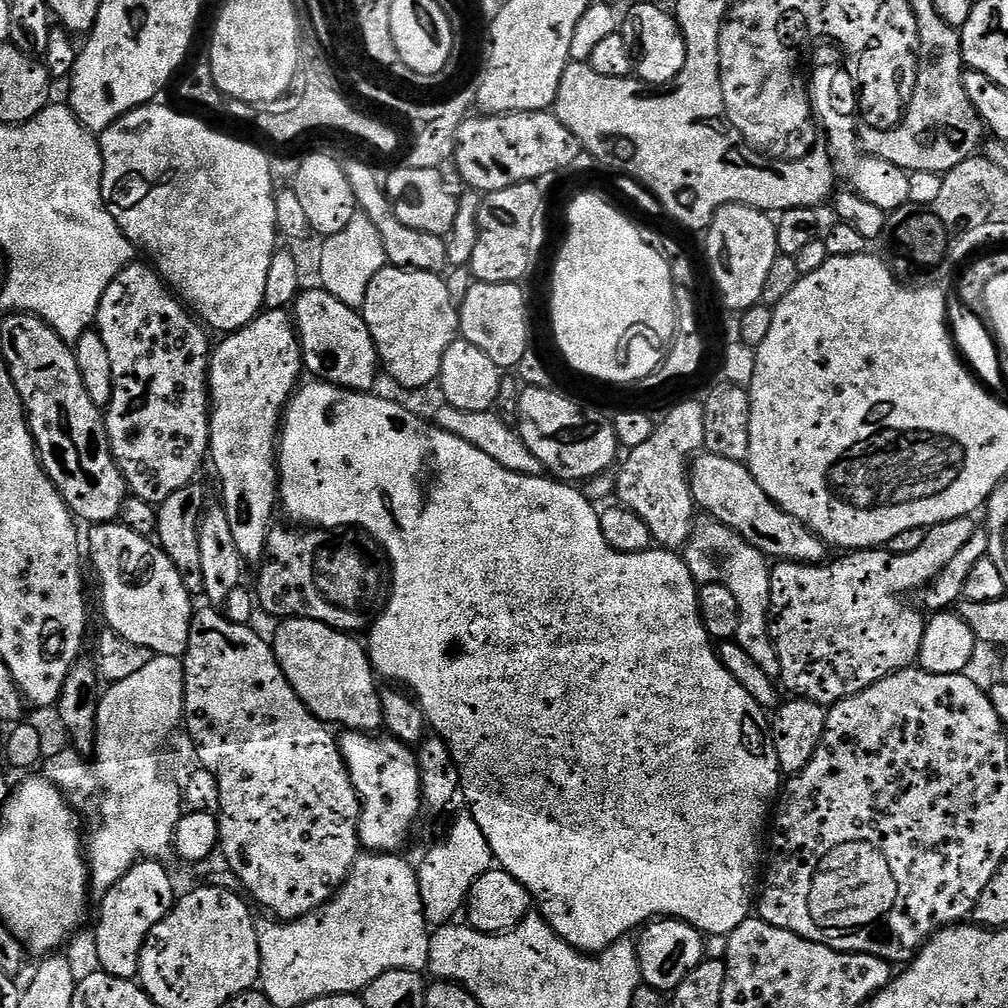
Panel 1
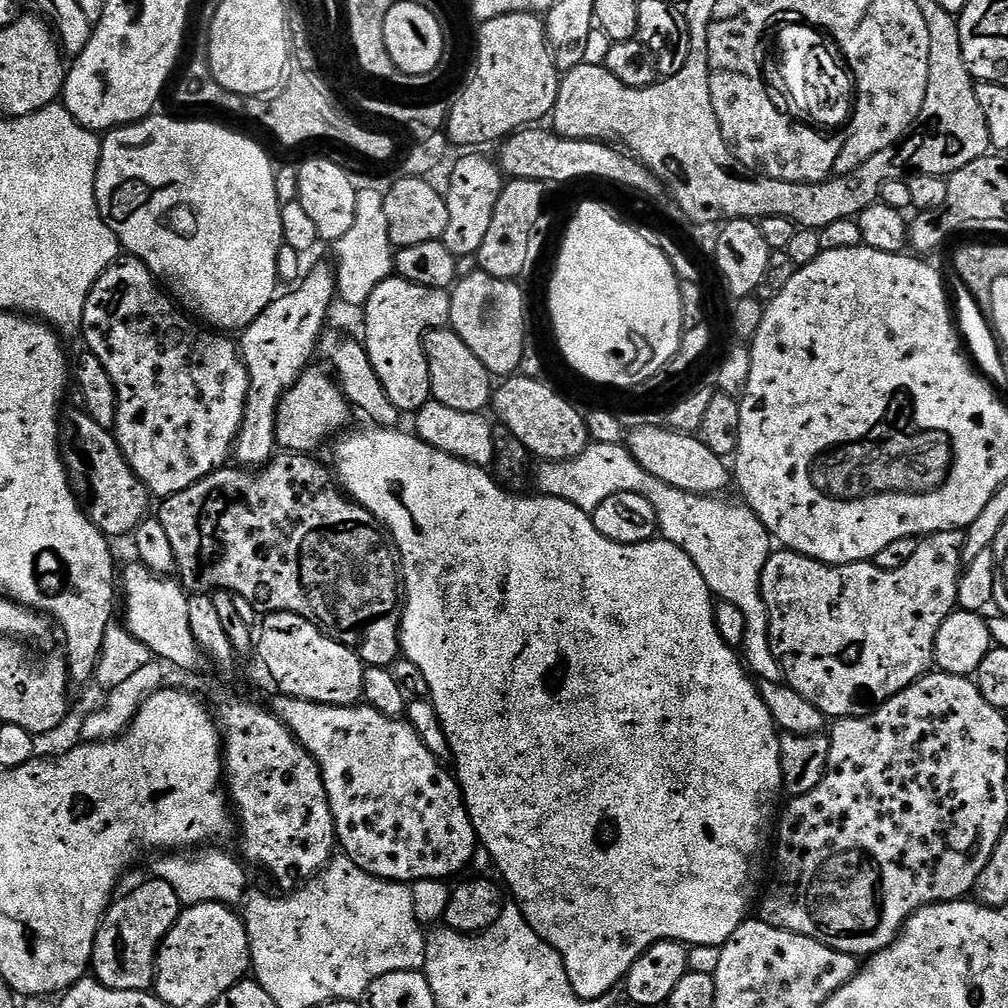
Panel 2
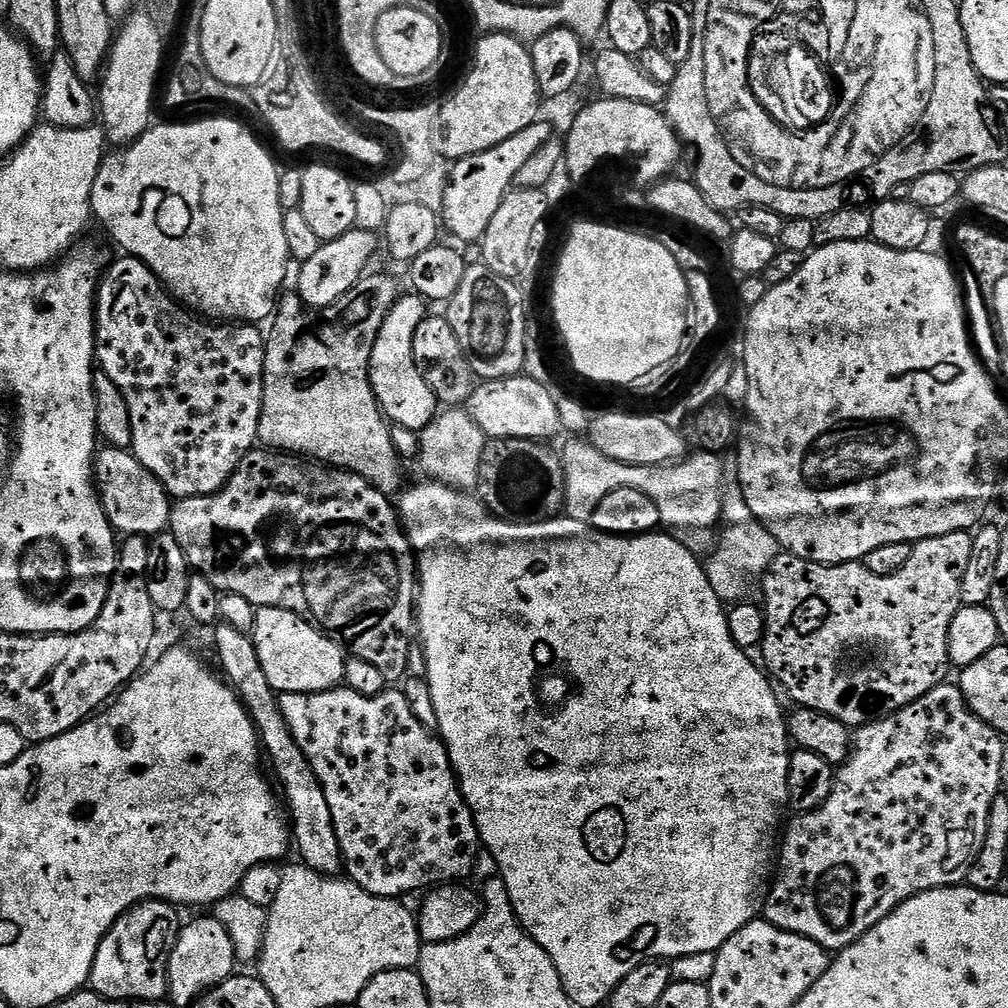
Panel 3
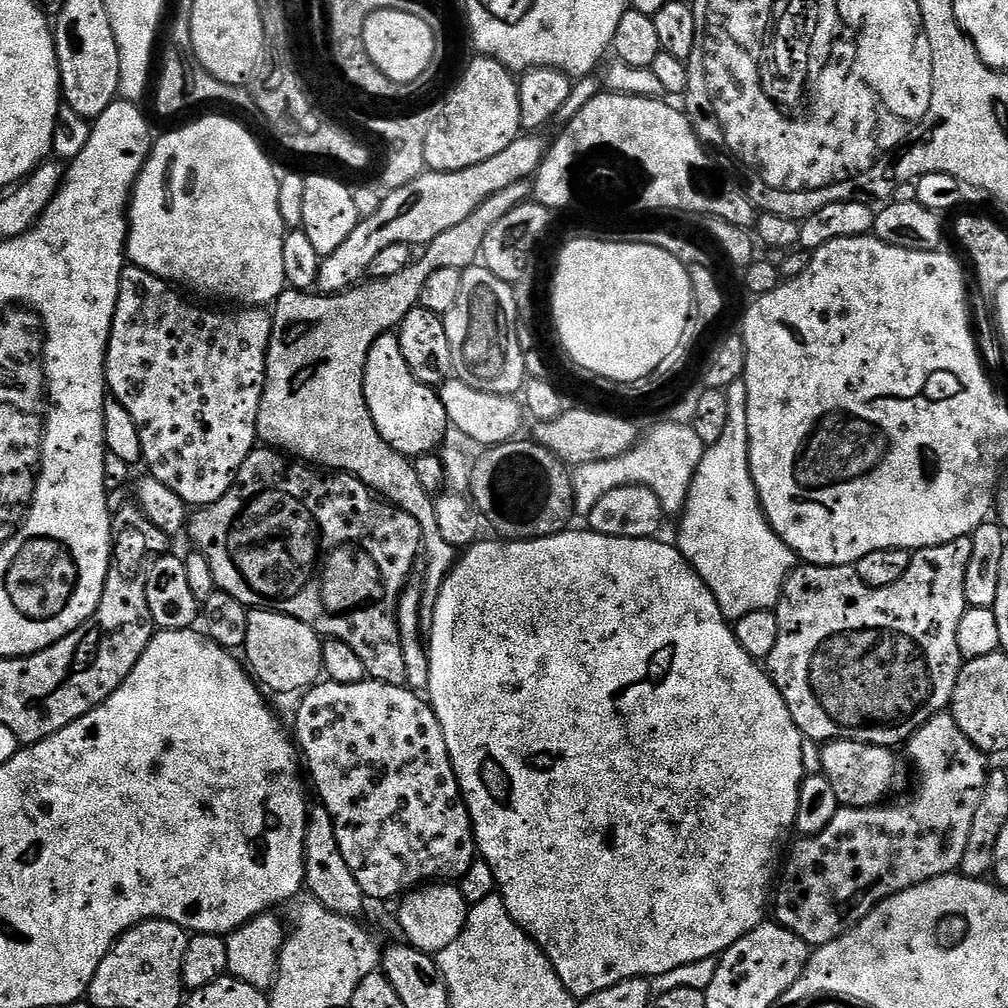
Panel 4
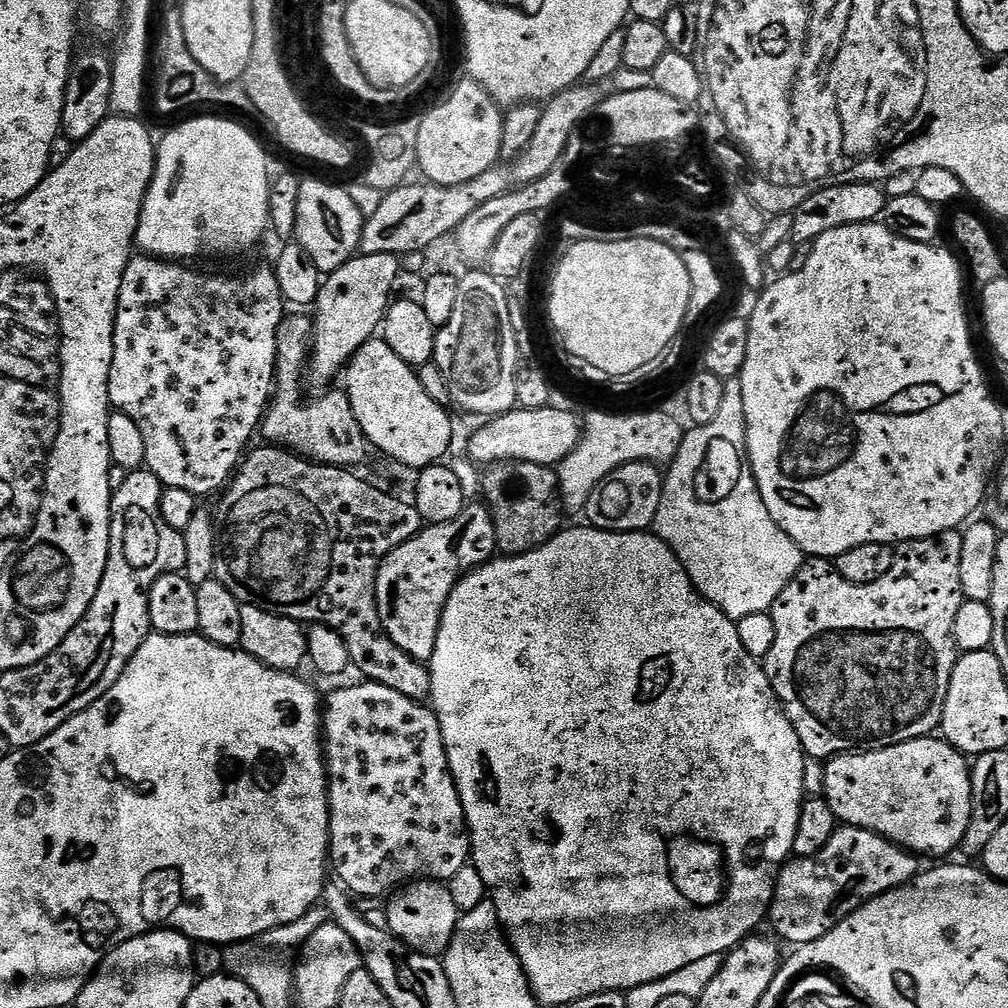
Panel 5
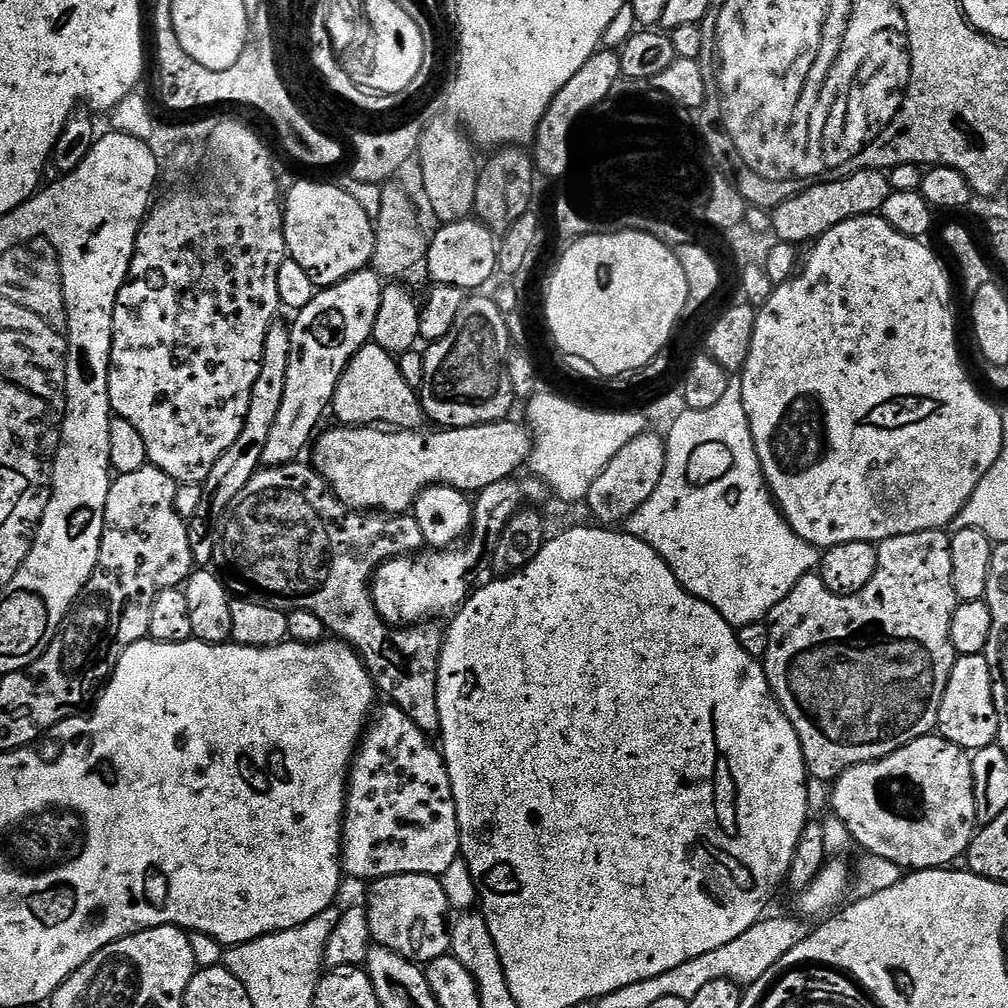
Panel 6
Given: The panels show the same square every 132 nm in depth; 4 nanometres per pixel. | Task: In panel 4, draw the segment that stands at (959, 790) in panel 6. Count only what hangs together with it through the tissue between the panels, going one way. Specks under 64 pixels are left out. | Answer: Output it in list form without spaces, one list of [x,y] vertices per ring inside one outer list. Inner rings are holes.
[[[830,740],[820,752],[822,775],[834,786],[841,805],[846,808],[870,808],[887,801],[900,776],[900,760],[892,748],[863,744],[857,740]]]

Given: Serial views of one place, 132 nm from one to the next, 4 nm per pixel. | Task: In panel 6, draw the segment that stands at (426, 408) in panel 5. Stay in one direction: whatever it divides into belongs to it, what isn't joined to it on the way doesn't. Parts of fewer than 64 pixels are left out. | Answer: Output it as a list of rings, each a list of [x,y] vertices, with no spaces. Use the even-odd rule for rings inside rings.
[[[369,342],[354,354],[354,358],[346,366],[342,378],[336,387],[336,393],[332,399],[331,415],[337,416],[339,423],[344,426],[387,426],[392,430],[416,430],[425,423],[424,407],[420,405],[420,397],[417,389],[412,388],[402,378],[402,370],[397,357],[391,352],[382,350],[374,342]]]

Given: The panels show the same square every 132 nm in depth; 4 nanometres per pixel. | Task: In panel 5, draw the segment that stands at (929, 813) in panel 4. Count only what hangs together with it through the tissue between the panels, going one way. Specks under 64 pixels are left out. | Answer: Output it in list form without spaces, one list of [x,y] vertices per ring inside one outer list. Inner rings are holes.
[[[837,827],[830,842],[826,842],[818,854],[789,859],[780,869],[767,919],[772,920],[772,928],[781,941],[789,940],[792,946],[809,944],[834,930],[838,922],[854,914],[854,910],[866,902],[886,894],[891,888],[911,884],[922,871],[919,863],[921,861],[907,848],[870,830]]]

